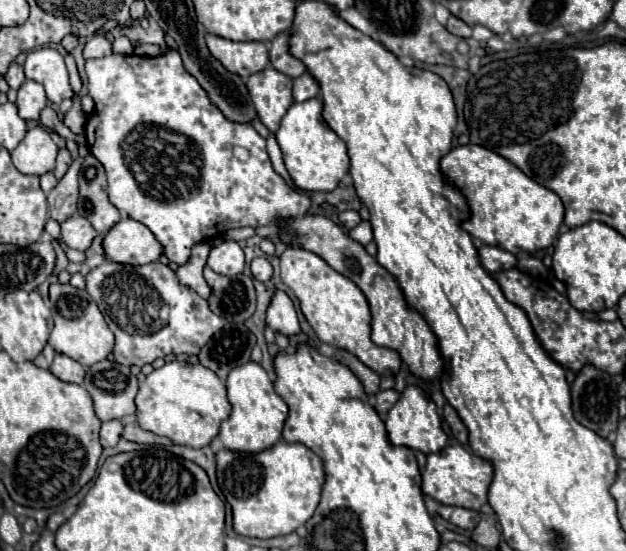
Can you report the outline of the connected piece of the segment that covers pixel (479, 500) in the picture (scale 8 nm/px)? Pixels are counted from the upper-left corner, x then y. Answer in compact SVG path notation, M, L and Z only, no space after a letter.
M448 445L440 453L430 453L422 473L422 493L442 505L456 505L466 509L480 509L488 499L488 485L492 481L492 467L462 445Z

